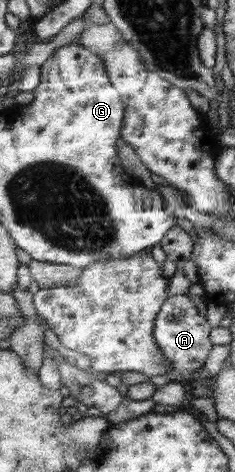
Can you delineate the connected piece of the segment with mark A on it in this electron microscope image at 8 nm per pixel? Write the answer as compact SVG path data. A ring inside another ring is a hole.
M176 294L166 300L156 321L154 338L162 352L166 354L168 361L173 364L174 373L170 373L170 382L180 381L190 373L196 373L206 364L206 358L210 356L214 345L210 342L210 322L206 316L200 316L200 310L196 304L185 294Z

